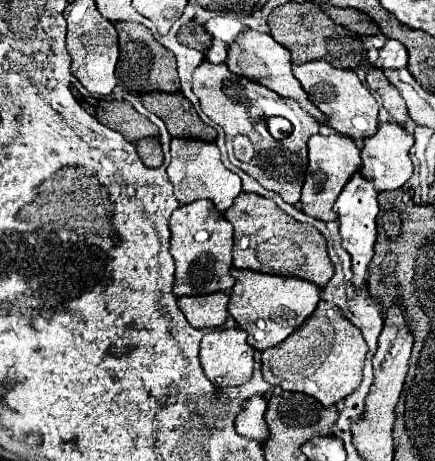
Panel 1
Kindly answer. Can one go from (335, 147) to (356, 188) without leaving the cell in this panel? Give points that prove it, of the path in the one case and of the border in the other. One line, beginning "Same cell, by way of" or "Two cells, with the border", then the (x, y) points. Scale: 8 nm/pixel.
Two cells, with the border (338, 220), (338, 215), (334, 210), (335, 201), (339, 198), (347, 181), (360, 170)

